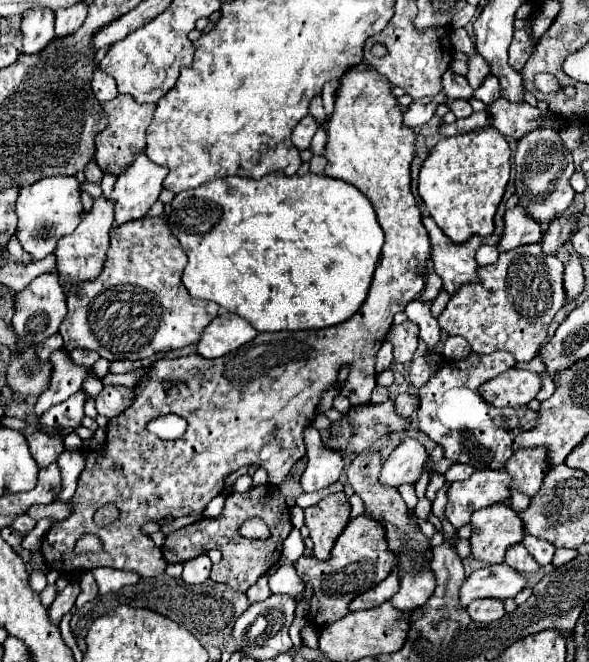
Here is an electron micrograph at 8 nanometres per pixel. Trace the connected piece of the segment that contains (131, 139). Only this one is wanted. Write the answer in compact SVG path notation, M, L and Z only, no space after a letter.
M117 95L109 103L101 103L101 111L107 115L107 127L97 133L95 161L101 167L101 171L119 175L121 169L133 161L135 153L145 149L145 133L147 133L147 127L151 125L155 105L137 103L131 95Z

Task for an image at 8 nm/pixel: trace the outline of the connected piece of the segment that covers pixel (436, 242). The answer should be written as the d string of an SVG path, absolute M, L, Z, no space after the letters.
M423 215L423 225L431 239L431 261L435 273L443 279L443 289L453 295L461 285L477 281L475 251L481 245L481 237L471 235L465 243L453 243L429 215Z

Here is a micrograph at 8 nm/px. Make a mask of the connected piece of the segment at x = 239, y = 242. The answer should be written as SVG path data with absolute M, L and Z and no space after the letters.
M269 173L261 179L245 179L245 177L229 177L229 179L213 179L209 183L203 183L195 189L185 189L177 193L171 201L171 215L169 215L169 229L181 243L181 247L187 253L187 267L183 271L183 285L195 299L207 299L215 301L217 305L225 307L227 311L247 319L257 331L301 331L301 329L325 329L337 323L343 323L353 313L359 311L361 303L367 297L371 277L375 271L375 265L381 255L383 247L383 229L377 223L377 215L369 199L351 183L327 177L327 175L315 175L307 173L303 177L299 175L281 175Z

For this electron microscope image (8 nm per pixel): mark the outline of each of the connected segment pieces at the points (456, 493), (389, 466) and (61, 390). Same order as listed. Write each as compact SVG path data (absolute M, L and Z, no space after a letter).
M481 469L481 471L475 471L469 479L465 481L455 481L451 487L449 487L449 503L447 503L447 509L445 509L445 515L447 519L451 521L451 525L455 529L461 529L465 523L469 523L469 517L481 509L481 507L489 507L493 503L507 503L509 501L509 475L499 469L499 471L493 471L493 469Z
M405 439L399 443L399 447L393 449L393 453L383 461L379 479L387 487L399 487L399 485L415 485L419 477L425 473L427 463L427 451L417 439Z
M65 349L53 351L51 353L51 363L53 363L53 375L51 375L51 383L49 389L45 393L39 395L35 407L33 407L33 417L41 417L49 407L65 401L67 397L71 397L73 393L77 393L81 389L83 379L93 373L87 367L75 365L69 359L69 353Z

